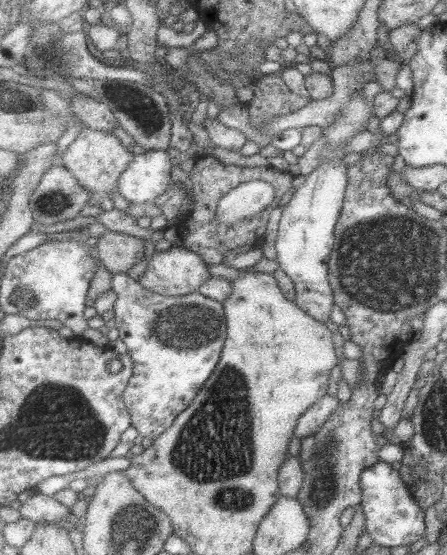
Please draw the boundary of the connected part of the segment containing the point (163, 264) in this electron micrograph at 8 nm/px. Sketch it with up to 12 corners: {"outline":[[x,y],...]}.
{"outline":[[181,245],[154,254],[139,281],[179,297],[210,277],[204,257]]}

